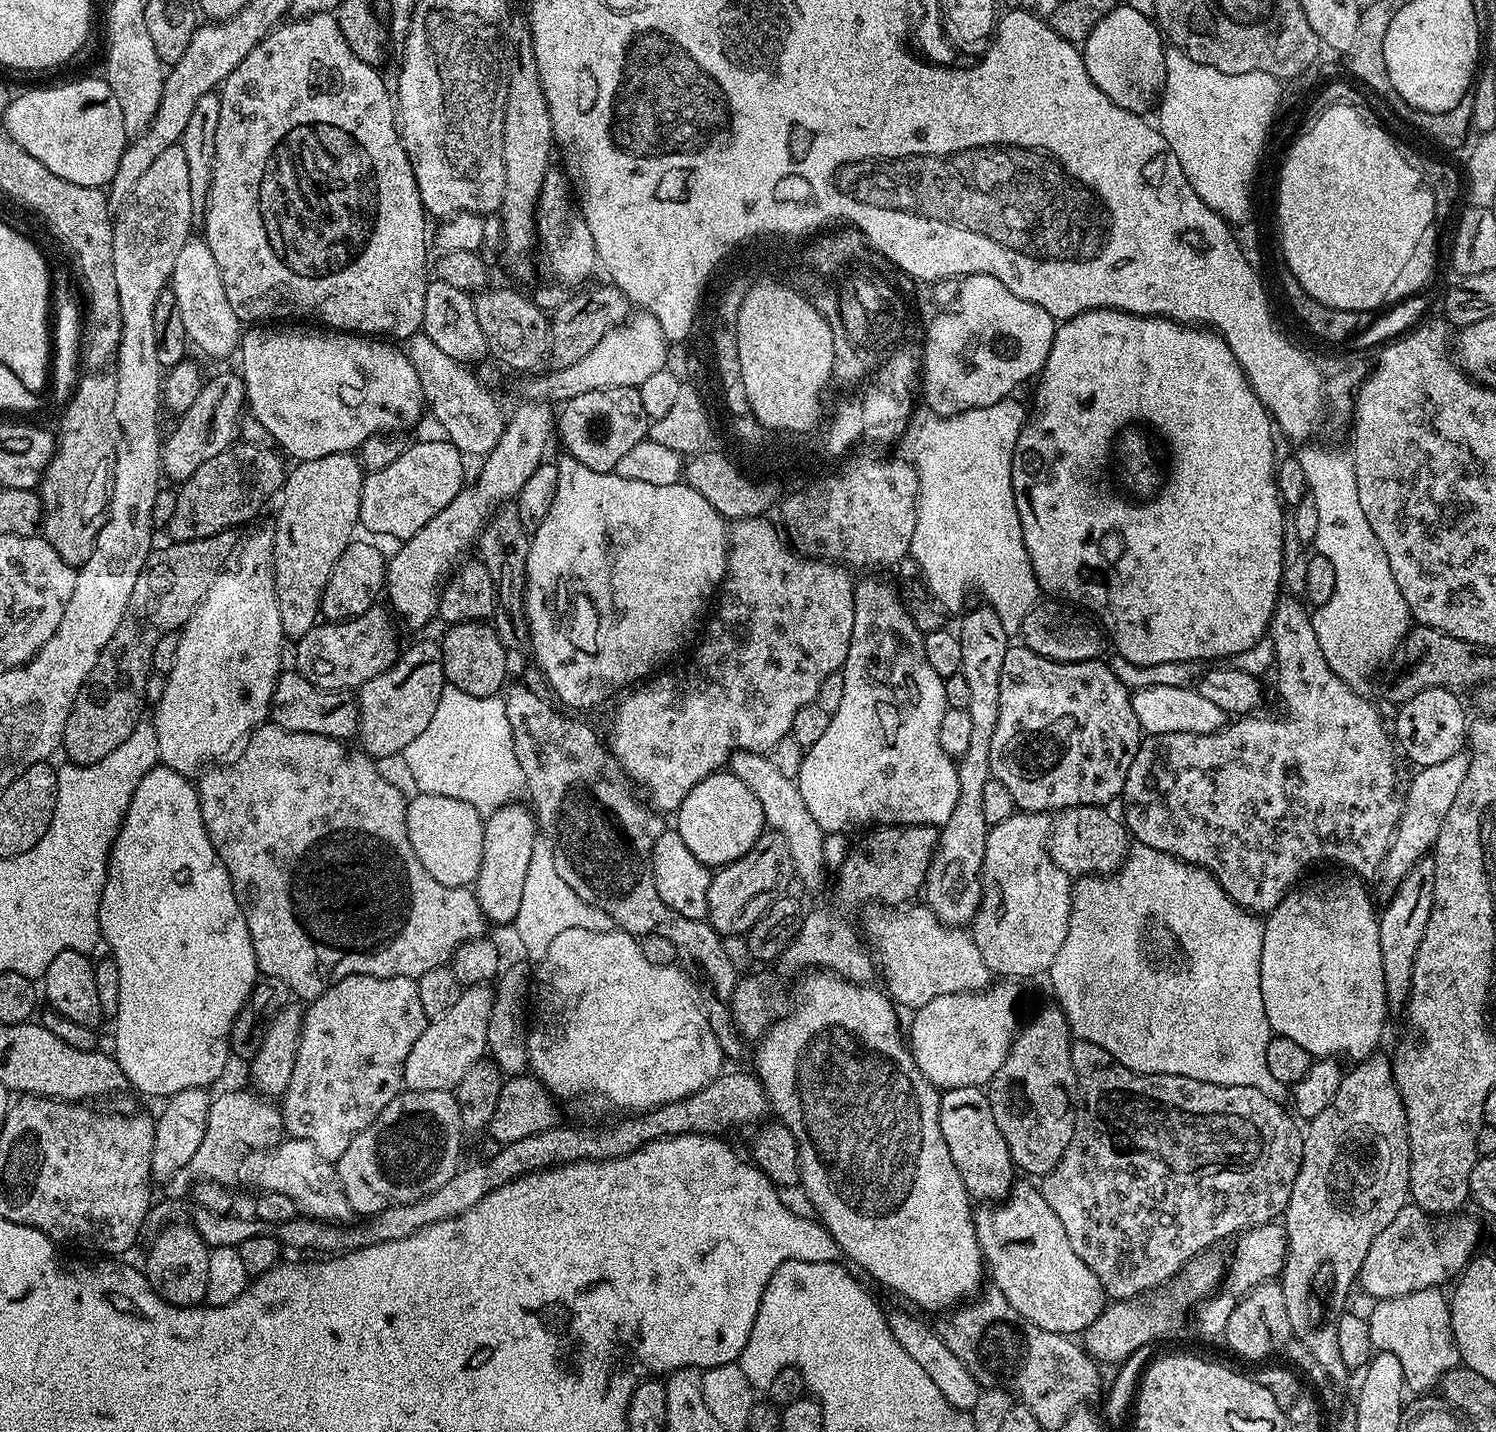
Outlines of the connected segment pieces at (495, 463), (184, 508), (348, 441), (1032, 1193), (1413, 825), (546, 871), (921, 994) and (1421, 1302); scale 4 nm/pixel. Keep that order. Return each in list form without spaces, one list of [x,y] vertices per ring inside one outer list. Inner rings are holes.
[[[530,399],[523,403],[513,410],[512,417],[511,414],[507,417],[497,446],[483,457],[484,465],[476,481],[461,488],[450,506],[438,510],[438,514],[434,514],[418,534],[403,541],[387,561],[386,604],[403,627],[405,624],[408,628],[424,628],[432,619],[437,619],[441,591],[457,565],[465,559],[464,551],[479,541],[480,531],[488,525],[488,519],[501,505],[516,497],[522,486],[526,486],[530,474],[545,463],[544,451],[548,448],[548,439],[554,436],[553,405]]]
[[[240,442],[203,463],[189,480],[179,485],[178,506],[174,506],[174,518],[166,525],[166,532],[172,535],[169,537],[176,542],[201,540],[210,538],[210,534],[239,529],[243,520],[258,515],[264,503],[283,489],[283,459],[275,447]]]
[[[252,326],[252,328],[243,333],[240,337],[240,347],[238,357],[240,356],[239,371],[244,377],[244,395],[246,397],[247,407],[251,415],[262,426],[266,426],[269,437],[289,457],[293,456],[293,461],[317,460],[323,456],[329,456],[335,452],[352,452],[359,449],[362,442],[371,436],[381,434],[396,434],[401,430],[399,428],[412,428],[420,420],[420,415],[426,412],[425,400],[422,392],[422,385],[418,380],[418,373],[411,364],[411,359],[403,351],[395,348],[397,345],[392,342],[385,342],[380,338],[373,338],[368,334],[353,334],[339,330],[320,330],[324,332],[315,332],[312,328],[268,328],[272,326]]]
[[[1017,1183],[1003,1200],[988,1202],[975,1209],[972,1221],[980,1253],[984,1255],[990,1280],[992,1276],[991,1283],[1022,1318],[1034,1322],[1034,1326],[1042,1326],[1047,1332],[1061,1332],[1063,1336],[1083,1334],[1105,1310],[1104,1287],[1098,1282],[1098,1274],[1074,1254],[1074,1246],[1070,1246],[1070,1238],[1066,1238],[1066,1229],[1058,1214],[1050,1210],[1050,1202],[1046,1202],[1039,1187],[1032,1184]]]
[[[1467,751],[1455,752],[1450,758],[1446,758],[1446,762],[1419,769],[1415,773],[1417,776],[1409,784],[1407,781],[1406,791],[1402,796],[1404,809],[1378,873],[1379,879],[1384,879],[1389,886],[1399,884],[1400,879],[1413,868],[1416,861],[1433,851],[1440,827],[1446,818],[1446,810],[1450,810],[1450,802],[1454,802],[1462,781],[1466,779],[1469,759]]]
[[[537,839],[530,854],[530,870],[526,874],[526,886],[522,886],[522,906],[514,921],[516,936],[522,947],[528,951],[527,959],[539,962],[546,954],[550,942],[562,934],[562,930],[590,930],[591,932],[611,932],[614,925],[610,914],[601,908],[587,904],[562,878],[558,878],[558,869],[554,866],[552,845],[547,840]],[[532,959],[532,960],[531,960]]]
[[[920,902],[869,908],[872,909],[864,916],[862,936],[874,953],[879,975],[884,975],[888,983],[888,995],[897,1005],[915,1010],[942,994],[979,992],[988,987],[990,973],[971,931],[943,924],[931,908]]]
[[[1439,1287],[1427,1288],[1393,1300],[1381,1300],[1371,1305],[1372,1313],[1366,1316],[1373,1349],[1389,1357],[1396,1356],[1405,1372],[1404,1380],[1409,1390],[1416,1392],[1412,1394],[1424,1394],[1435,1389],[1442,1377],[1461,1363],[1452,1329],[1450,1300],[1440,1291]]]

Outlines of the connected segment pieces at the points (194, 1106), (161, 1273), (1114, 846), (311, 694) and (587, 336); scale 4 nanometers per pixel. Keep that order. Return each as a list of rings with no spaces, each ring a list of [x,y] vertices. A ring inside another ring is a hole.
[[[187,1088],[163,1101],[164,1109],[155,1117],[154,1154],[152,1155],[152,1178],[156,1182],[167,1182],[174,1174],[185,1171],[188,1163],[199,1157],[210,1131],[208,1111],[213,1111],[214,1100],[202,1088]]]
[[[174,1222],[153,1237],[144,1265],[151,1288],[168,1304],[197,1307],[205,1299],[210,1249],[191,1225]]]
[[[1081,804],[1065,808],[1052,821],[1052,832],[1048,836],[1048,853],[1056,865],[1067,876],[1106,876],[1115,873],[1130,847],[1130,833],[1119,819],[1116,820],[1100,806]]]
[[[284,670],[281,671],[274,686],[270,720],[282,730],[302,734],[322,734],[326,738],[348,742],[351,736],[353,739],[357,735],[360,726],[360,709],[357,697],[351,691],[336,692],[319,688],[300,672]]]
[[[603,283],[597,288],[588,288],[585,292],[570,297],[565,304],[557,306],[556,313],[551,313],[550,356],[553,361],[557,360],[557,365],[573,364],[586,358],[586,354],[590,354],[590,350],[594,350],[594,346],[602,342],[610,329],[628,319],[630,301],[624,291],[611,283]]]

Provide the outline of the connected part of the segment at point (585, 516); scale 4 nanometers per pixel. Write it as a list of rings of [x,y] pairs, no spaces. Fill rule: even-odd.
[[[567,454],[561,457],[556,464],[558,494],[554,494],[554,506],[550,506],[550,514],[542,518],[542,526],[531,533],[528,542],[524,583],[524,609],[528,619],[527,643],[532,644],[531,659],[548,679],[551,695],[557,696],[565,704],[565,709],[592,708],[595,704],[602,703],[607,696],[614,695],[619,688],[627,689],[651,677],[667,656],[672,656],[679,650],[684,635],[695,626],[704,603],[711,596],[713,599],[714,593],[723,585],[724,574],[728,570],[728,528],[725,517],[714,510],[714,506],[710,506],[710,502],[706,502],[706,498],[702,498],[702,494],[698,494],[698,490],[691,488],[687,482],[653,486],[650,482],[636,482],[615,474],[595,472],[590,470],[590,466],[582,466],[582,462]]]

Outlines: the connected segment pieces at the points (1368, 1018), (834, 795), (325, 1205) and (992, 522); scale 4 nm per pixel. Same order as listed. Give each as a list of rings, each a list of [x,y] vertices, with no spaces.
[[[1343,874],[1333,880],[1316,880],[1313,884],[1297,886],[1287,892],[1282,902],[1273,912],[1267,913],[1263,921],[1262,962],[1260,977],[1262,978],[1262,1006],[1266,1006],[1266,1018],[1270,1022],[1273,1033],[1282,1038],[1290,1038],[1290,1042],[1298,1042],[1302,1050],[1306,1050],[1313,1058],[1336,1058],[1345,1056],[1351,1062],[1367,1059],[1377,1051],[1380,1039],[1384,1036],[1384,1023],[1388,1020],[1390,1005],[1386,994],[1386,978],[1382,974],[1382,945],[1378,943],[1380,922],[1377,909],[1372,909],[1372,900],[1364,889],[1365,881],[1355,874]]]
[[[864,580],[855,585],[852,601],[854,602],[854,630],[850,634],[850,650],[846,654],[846,662],[842,669],[842,702],[838,702],[838,710],[830,714],[830,726],[826,726],[826,734],[814,742],[804,753],[802,770],[798,770],[795,781],[798,790],[802,794],[802,802],[806,802],[806,810],[814,816],[814,822],[822,831],[827,833],[847,833],[848,828],[856,828],[859,824],[867,826],[883,826],[885,824],[930,824],[939,826],[946,822],[954,808],[954,802],[958,800],[957,761],[942,750],[938,742],[938,726],[942,724],[942,714],[948,708],[946,702],[946,690],[944,689],[944,677],[937,674],[931,668],[930,662],[926,662],[926,650],[924,649],[924,633],[920,627],[912,621],[911,611],[892,584],[884,580]]]
[[[284,1138],[265,1156],[268,1157],[260,1164],[259,1187],[263,1191],[287,1194],[303,1215],[312,1216],[316,1220],[348,1222],[353,1219],[354,1213],[342,1190],[335,1163],[323,1160],[314,1146],[310,1146],[310,1142]]]
[[[1009,398],[994,406],[982,406],[953,416],[933,415],[928,419],[932,420],[926,421],[917,430],[910,455],[920,482],[911,559],[916,559],[924,575],[923,583],[931,599],[941,609],[949,608],[959,613],[965,607],[968,588],[977,588],[988,599],[985,600],[987,607],[996,609],[1006,631],[1010,634],[1019,633],[1026,614],[1038,600],[1036,575],[1026,542],[1022,538],[1022,522],[1018,518],[1012,485],[1014,446],[1018,442],[1018,434],[1024,428],[1026,411],[1016,398]]]

